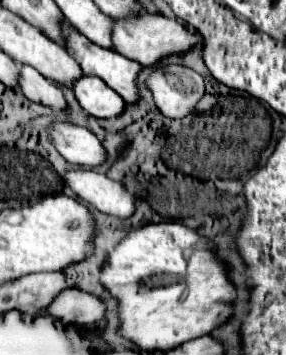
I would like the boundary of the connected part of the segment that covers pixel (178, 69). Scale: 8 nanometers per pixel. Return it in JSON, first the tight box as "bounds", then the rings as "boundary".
{"bounds":[147,62,205,118],"boundary":[[[163,62],[161,66],[157,66],[149,74],[147,84],[149,84],[149,90],[153,92],[155,104],[159,106],[161,114],[167,118],[185,118],[193,114],[197,108],[197,102],[203,98],[203,92],[205,92],[203,78],[195,70],[179,66],[179,64],[169,64],[169,62]]]}

